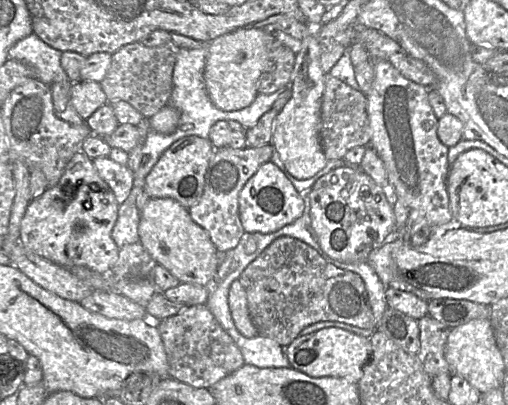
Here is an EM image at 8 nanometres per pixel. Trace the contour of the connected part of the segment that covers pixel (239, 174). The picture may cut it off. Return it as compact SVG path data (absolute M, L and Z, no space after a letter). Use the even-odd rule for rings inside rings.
M272 144L244 149L221 147L214 150L205 174L202 196L188 212L191 219L208 233L219 252L234 249L244 234L239 217L240 191L259 167L271 160L273 151Z

